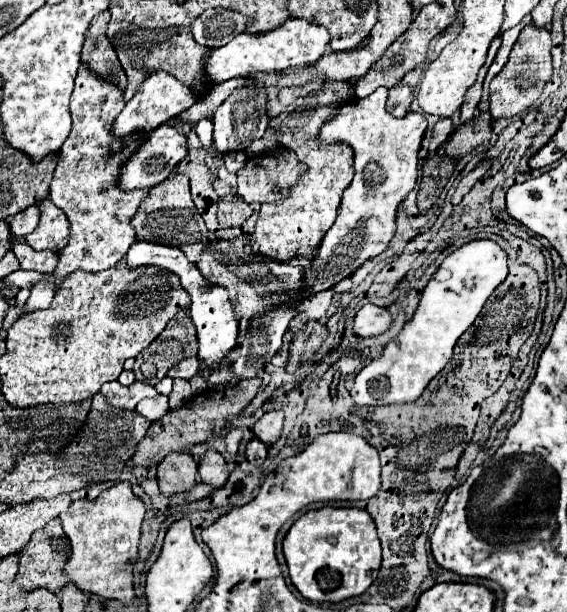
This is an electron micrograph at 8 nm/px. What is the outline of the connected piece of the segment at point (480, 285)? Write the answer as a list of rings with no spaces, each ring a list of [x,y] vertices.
[[[489,239],[471,241],[453,251],[423,289],[419,307],[401,333],[383,349],[381,357],[365,365],[355,377],[351,397],[357,405],[399,405],[421,397],[427,383],[449,363],[457,339],[481,313],[485,301],[507,277],[507,253]]]

